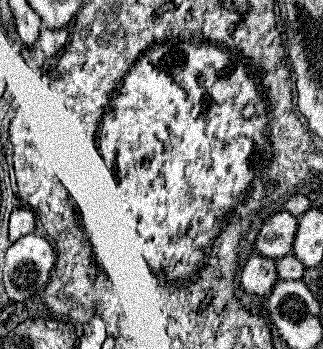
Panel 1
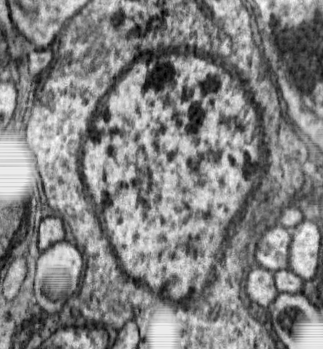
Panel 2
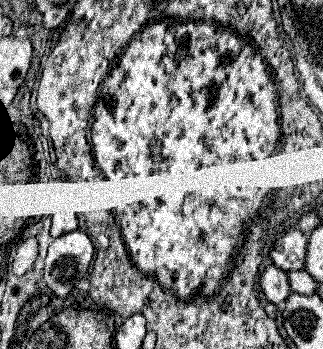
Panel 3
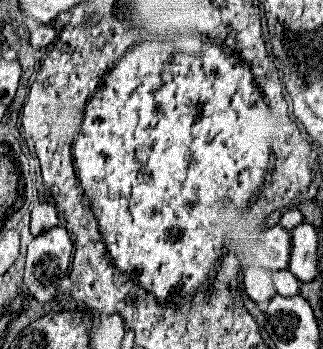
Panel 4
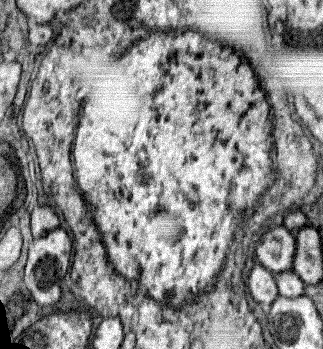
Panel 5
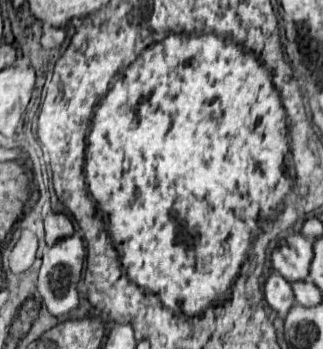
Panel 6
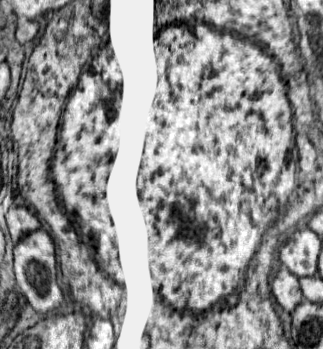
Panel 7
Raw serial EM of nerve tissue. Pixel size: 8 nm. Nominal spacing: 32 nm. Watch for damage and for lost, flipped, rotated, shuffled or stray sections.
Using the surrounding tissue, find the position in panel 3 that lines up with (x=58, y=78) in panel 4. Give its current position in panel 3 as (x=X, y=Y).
(x=70, y=56)

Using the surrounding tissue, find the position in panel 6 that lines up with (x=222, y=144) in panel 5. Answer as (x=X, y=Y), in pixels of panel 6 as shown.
(x=236, y=151)

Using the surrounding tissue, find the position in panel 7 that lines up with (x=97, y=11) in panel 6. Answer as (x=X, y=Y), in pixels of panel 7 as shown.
(x=66, y=4)

